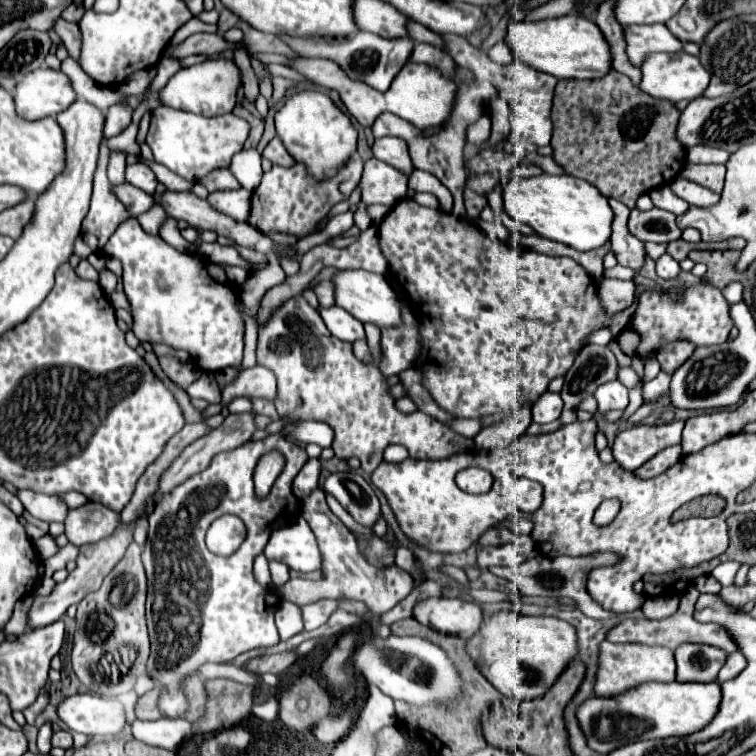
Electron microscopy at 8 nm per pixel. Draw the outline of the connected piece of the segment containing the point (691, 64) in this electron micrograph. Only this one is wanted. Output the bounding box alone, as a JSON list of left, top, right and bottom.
[640,52,710,102]

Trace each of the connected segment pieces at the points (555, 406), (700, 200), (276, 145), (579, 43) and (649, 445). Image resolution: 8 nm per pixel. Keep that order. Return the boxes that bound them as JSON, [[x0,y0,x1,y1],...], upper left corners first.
[[532,392,562,424],[668,176,720,208],[262,138,296,168],[506,14,612,80],[612,420,684,470]]

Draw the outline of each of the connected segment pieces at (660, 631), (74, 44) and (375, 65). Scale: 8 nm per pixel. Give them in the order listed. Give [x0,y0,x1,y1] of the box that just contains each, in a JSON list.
[[608,586,738,652],[56,22,80,60],[280,32,414,92]]

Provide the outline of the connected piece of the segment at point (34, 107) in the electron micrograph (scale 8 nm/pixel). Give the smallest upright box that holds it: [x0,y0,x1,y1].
[14,68,76,120]

